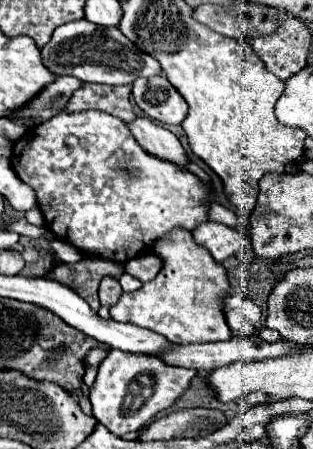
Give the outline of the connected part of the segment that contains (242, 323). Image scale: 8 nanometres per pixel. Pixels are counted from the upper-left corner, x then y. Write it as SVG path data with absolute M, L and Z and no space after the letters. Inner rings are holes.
M229 296L225 300L225 314L231 328L245 336L257 336L261 326L261 308L245 296Z

